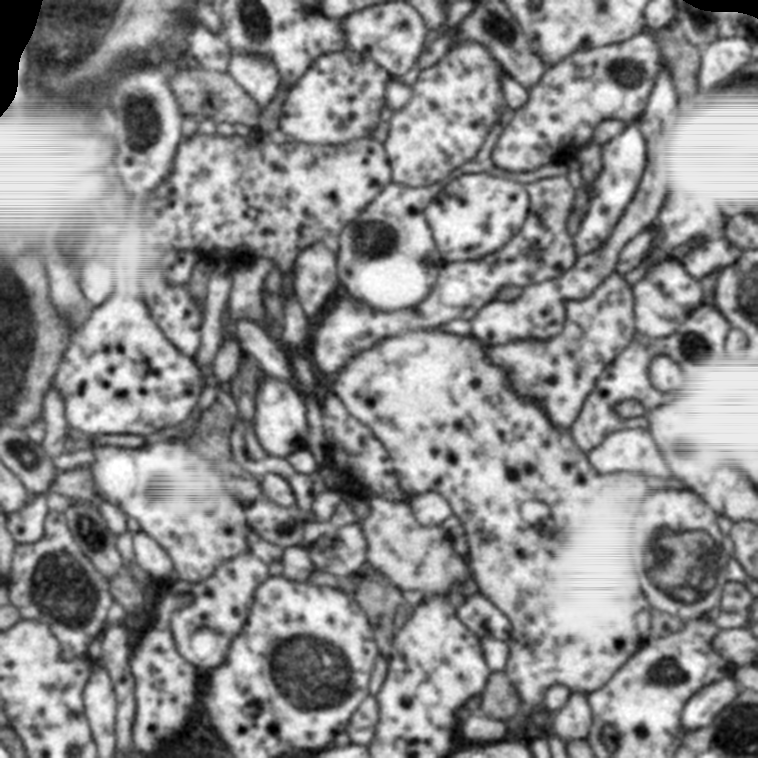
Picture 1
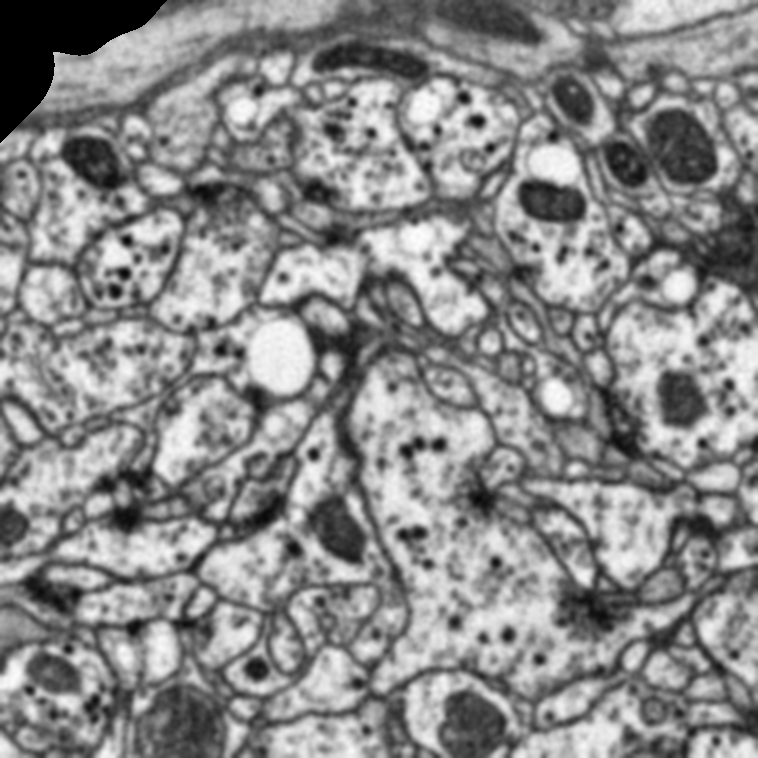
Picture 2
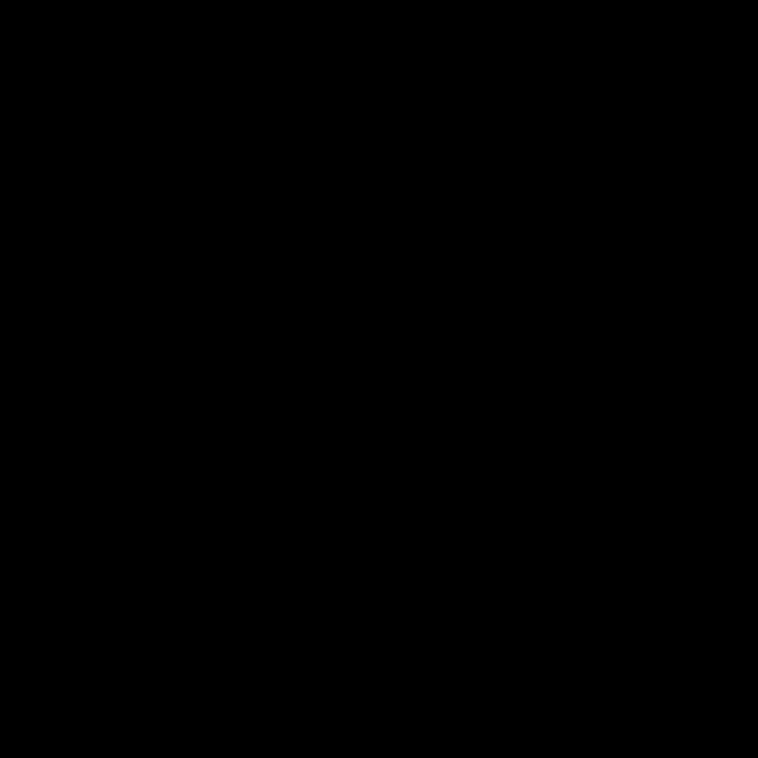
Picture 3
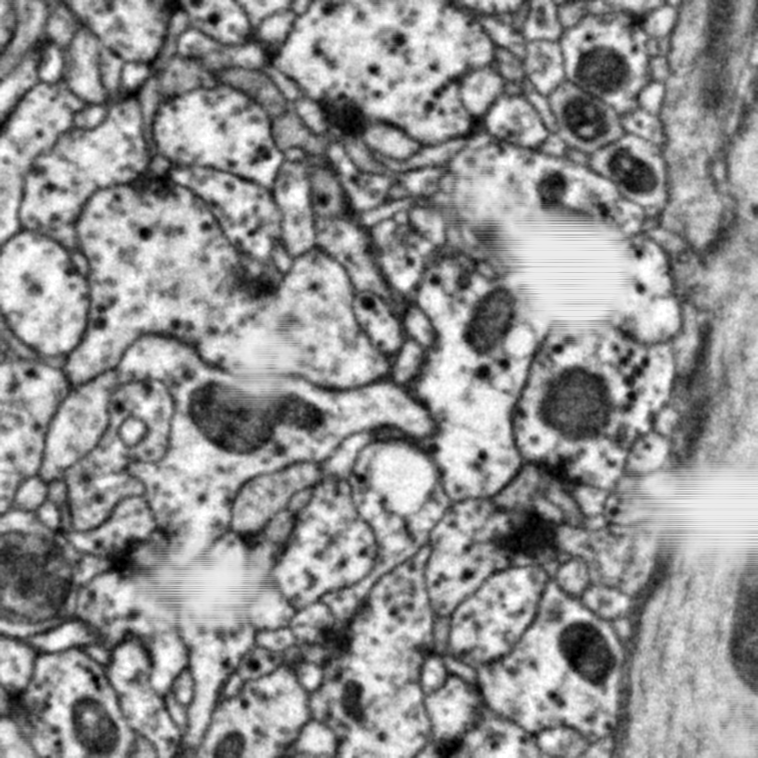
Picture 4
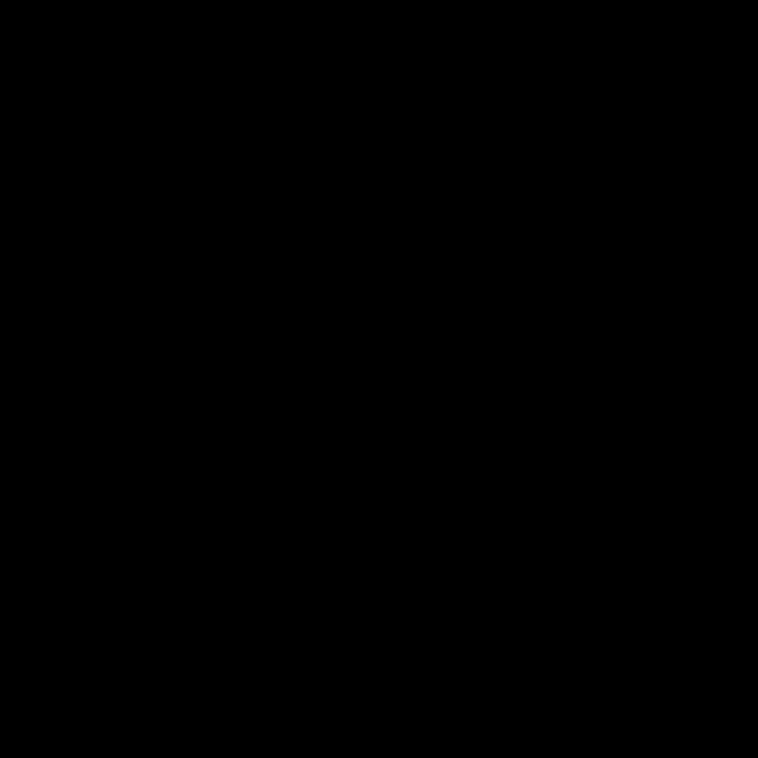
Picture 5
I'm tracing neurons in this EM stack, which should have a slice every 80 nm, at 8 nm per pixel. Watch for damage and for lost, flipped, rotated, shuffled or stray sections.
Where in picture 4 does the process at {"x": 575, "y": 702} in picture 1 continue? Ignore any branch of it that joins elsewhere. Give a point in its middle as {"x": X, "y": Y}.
{"x": 80, "y": 62}

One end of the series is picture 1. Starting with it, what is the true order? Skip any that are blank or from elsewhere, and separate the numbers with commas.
1, 2, 4

